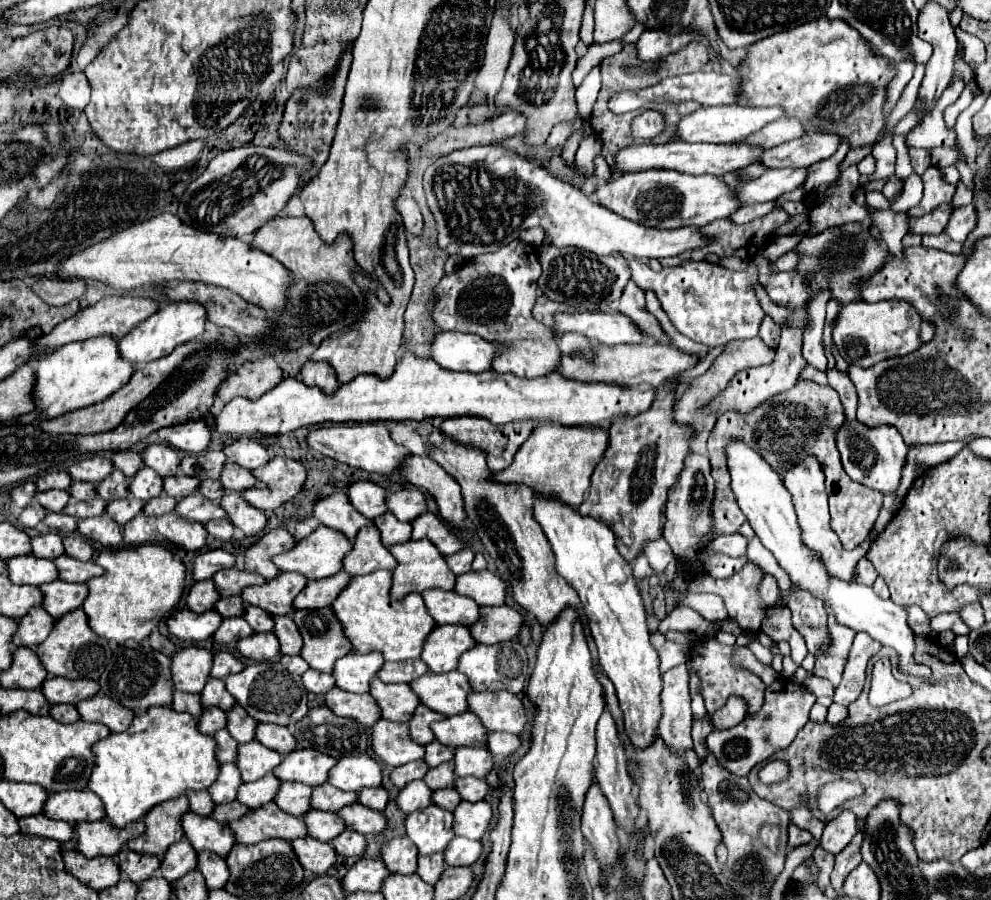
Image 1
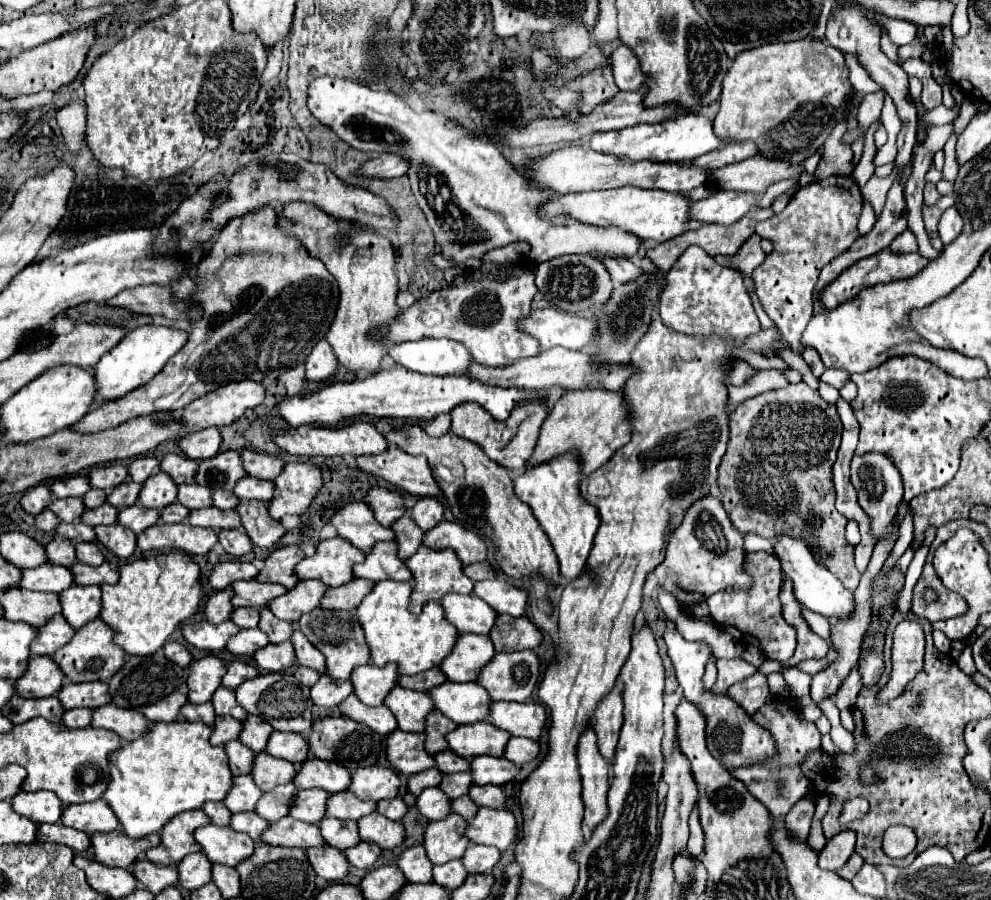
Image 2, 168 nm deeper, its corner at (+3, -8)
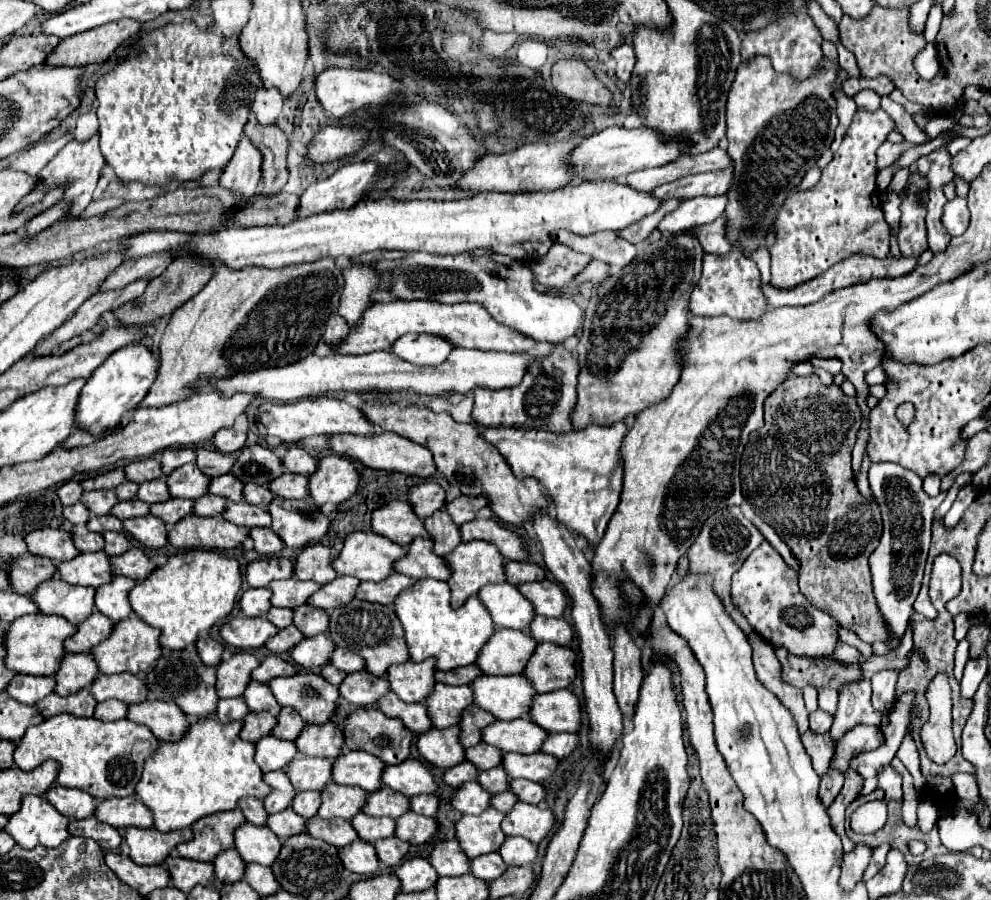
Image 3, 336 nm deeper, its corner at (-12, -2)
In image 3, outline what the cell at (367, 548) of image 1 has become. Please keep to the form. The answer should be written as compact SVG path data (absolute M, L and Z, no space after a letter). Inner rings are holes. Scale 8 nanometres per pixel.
M414 538L406 546L404 558L396 560L394 566L396 572L406 574L410 578L436 578L436 580L448 580L450 570L444 564L440 556L432 552L432 540L430 538Z

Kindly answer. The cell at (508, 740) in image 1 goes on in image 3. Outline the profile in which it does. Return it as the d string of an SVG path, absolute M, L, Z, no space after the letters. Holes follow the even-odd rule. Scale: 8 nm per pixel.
M548 734L544 746L540 746L540 752L552 754L554 758L562 760L570 756L570 752L576 748L576 742L578 742L576 734Z

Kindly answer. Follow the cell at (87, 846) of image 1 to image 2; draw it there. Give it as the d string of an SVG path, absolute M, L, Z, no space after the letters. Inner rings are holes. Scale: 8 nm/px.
M119 828L113 832L97 832L91 836L95 858L105 866L115 868L131 868L145 852L153 846L161 844L159 836L147 836L145 840L133 840Z

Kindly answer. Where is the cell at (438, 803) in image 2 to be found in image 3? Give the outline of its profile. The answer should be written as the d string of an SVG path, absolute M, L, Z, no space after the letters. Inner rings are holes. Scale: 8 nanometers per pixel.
M464 782L450 798L450 804L460 814L482 814L488 808L490 794L478 782Z

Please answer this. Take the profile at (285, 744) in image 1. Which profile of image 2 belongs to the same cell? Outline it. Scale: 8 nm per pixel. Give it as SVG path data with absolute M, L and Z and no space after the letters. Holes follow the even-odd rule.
M273 732L265 752L293 764L303 764L309 756L309 742L297 732Z

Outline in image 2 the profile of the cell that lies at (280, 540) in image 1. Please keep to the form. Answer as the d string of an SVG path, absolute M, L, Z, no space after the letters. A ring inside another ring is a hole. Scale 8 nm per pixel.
M285 546L285 548L277 548L267 560L263 570L259 572L257 580L261 582L277 582L283 584L287 588L297 586L301 580L295 574L295 566L305 558L305 554L301 552L299 546Z

